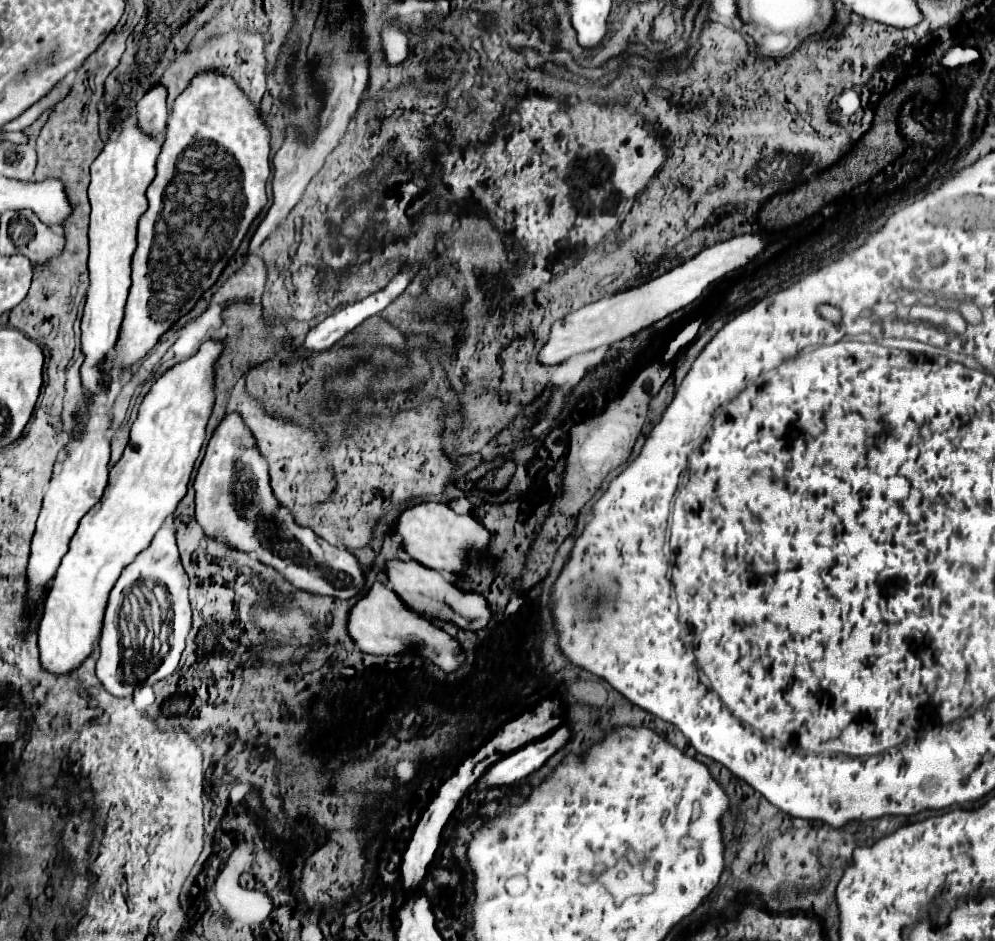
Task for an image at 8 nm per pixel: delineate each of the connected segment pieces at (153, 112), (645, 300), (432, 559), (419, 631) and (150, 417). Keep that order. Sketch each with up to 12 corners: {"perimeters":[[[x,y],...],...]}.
{"perimeters":[[[163,86],[151,88],[135,108],[137,126],[147,136],[165,130]],[[757,234],[705,248],[551,324],[541,364],[611,346],[751,262]],[[437,502],[399,514],[395,532],[413,560],[461,572],[489,532]],[[381,582],[349,610],[361,652],[419,654],[445,672],[465,660],[441,628]],[[223,342],[145,394],[81,518],[39,626],[81,666],[107,596],[187,492]]]}

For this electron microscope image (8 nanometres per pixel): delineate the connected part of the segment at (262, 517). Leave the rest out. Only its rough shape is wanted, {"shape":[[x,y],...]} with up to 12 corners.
{"shape":[[237,412],[193,488],[209,538],[297,590],[363,590],[349,550],[299,526]]}

